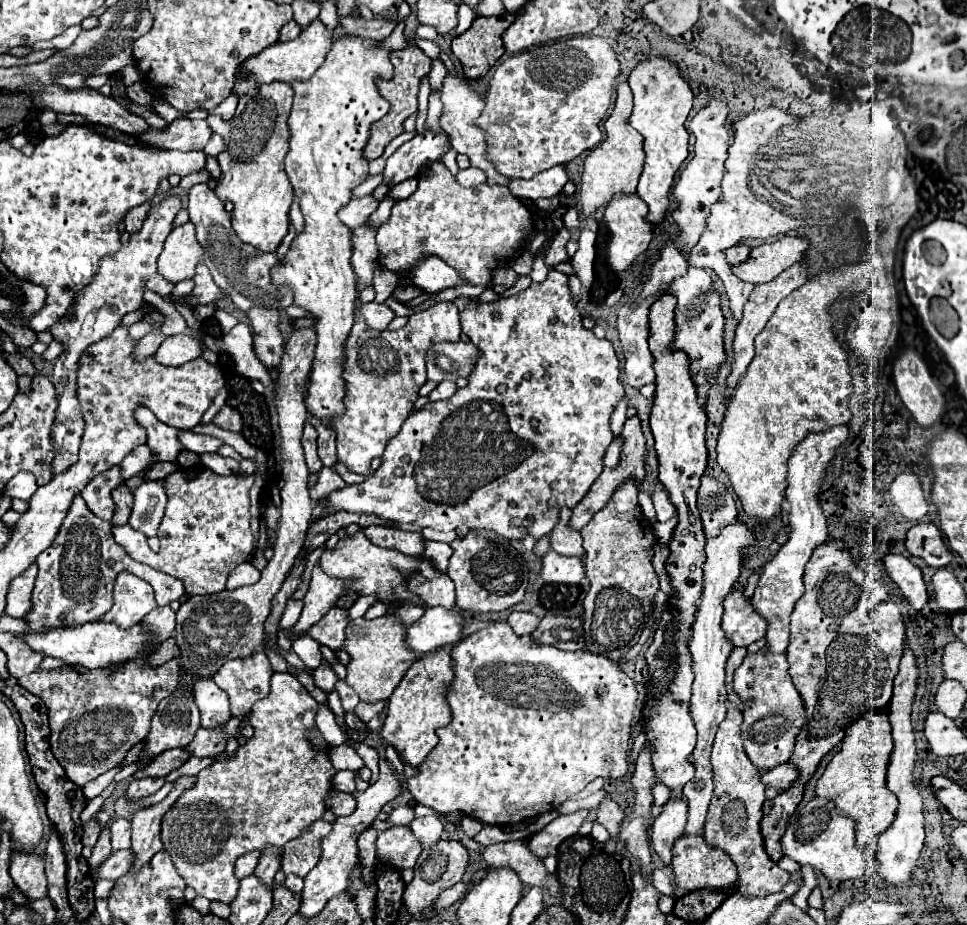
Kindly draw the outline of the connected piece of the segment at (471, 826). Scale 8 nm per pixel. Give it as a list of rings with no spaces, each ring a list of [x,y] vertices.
[[[464,816],[464,818],[462,818],[462,830],[464,830],[470,838],[474,838],[474,834],[478,834],[478,832],[482,830],[482,822],[476,820],[476,818]]]

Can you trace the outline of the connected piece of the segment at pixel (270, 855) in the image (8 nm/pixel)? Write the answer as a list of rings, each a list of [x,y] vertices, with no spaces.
[[[266,848],[262,852],[262,858],[256,866],[256,872],[254,876],[264,884],[264,886],[272,886],[274,884],[274,874],[278,872],[280,868],[280,854],[282,854],[282,848]]]

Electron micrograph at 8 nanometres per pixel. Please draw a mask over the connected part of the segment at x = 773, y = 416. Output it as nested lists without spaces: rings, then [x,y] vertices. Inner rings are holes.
[[[880,256],[822,272],[808,280],[804,286],[790,292],[790,296],[786,296],[778,304],[760,336],[756,336],[756,356],[750,362],[746,374],[740,378],[728,402],[716,446],[718,464],[728,474],[744,512],[748,512],[750,516],[768,520],[780,512],[784,490],[788,486],[788,458],[800,440],[804,440],[808,434],[822,434],[838,424],[850,422],[850,396],[854,392],[854,378],[850,374],[848,352],[836,340],[836,332],[832,328],[834,318],[830,316],[828,306],[846,296],[858,298],[868,294],[870,298],[876,298],[880,296],[880,282],[884,282],[884,266]]]

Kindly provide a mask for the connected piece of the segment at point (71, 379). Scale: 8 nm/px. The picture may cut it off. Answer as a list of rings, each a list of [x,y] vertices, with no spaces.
[[[168,194],[160,202],[156,202],[148,210],[144,226],[138,232],[134,232],[128,244],[122,244],[118,252],[114,252],[112,256],[104,256],[100,260],[100,268],[98,274],[92,278],[92,284],[88,284],[88,288],[82,288],[82,292],[74,296],[74,302],[68,308],[66,316],[62,316],[56,324],[52,324],[52,328],[48,328],[52,340],[62,344],[62,354],[56,358],[52,374],[52,382],[58,392],[58,412],[56,412],[56,424],[52,428],[52,442],[56,448],[56,460],[52,462],[54,474],[64,472],[64,468],[70,468],[78,460],[78,448],[84,434],[84,418],[76,396],[76,372],[80,356],[86,352],[90,344],[108,338],[114,332],[114,328],[120,326],[124,314],[140,310],[142,304],[146,302],[144,300],[146,290],[152,290],[162,298],[168,298],[174,290],[174,282],[158,274],[156,260],[164,248],[166,236],[174,228],[174,218],[180,212],[180,208],[182,202],[178,196]]]

